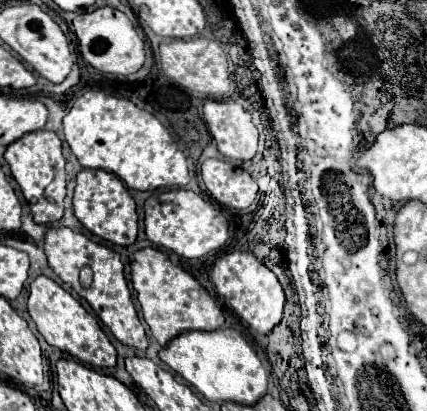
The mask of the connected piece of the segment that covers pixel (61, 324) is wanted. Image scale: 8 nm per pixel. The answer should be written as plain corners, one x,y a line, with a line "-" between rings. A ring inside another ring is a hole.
38,276
30,284
30,296
28,296
28,312
34,320
38,332
46,338
46,342
74,358
78,358
84,364
98,366
98,368
112,368
116,366
116,352
110,344
108,336
98,326
98,320
88,314
78,300
74,300
62,286
58,286
54,280
46,276

